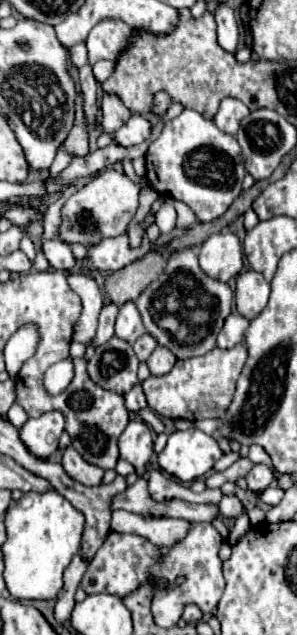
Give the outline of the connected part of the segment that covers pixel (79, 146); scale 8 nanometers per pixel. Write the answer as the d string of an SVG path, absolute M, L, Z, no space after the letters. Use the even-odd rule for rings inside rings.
M78 92L78 96L76 96L76 120L64 142L64 150L72 156L88 154L88 122L86 122L86 114L84 114L84 94L82 92Z

